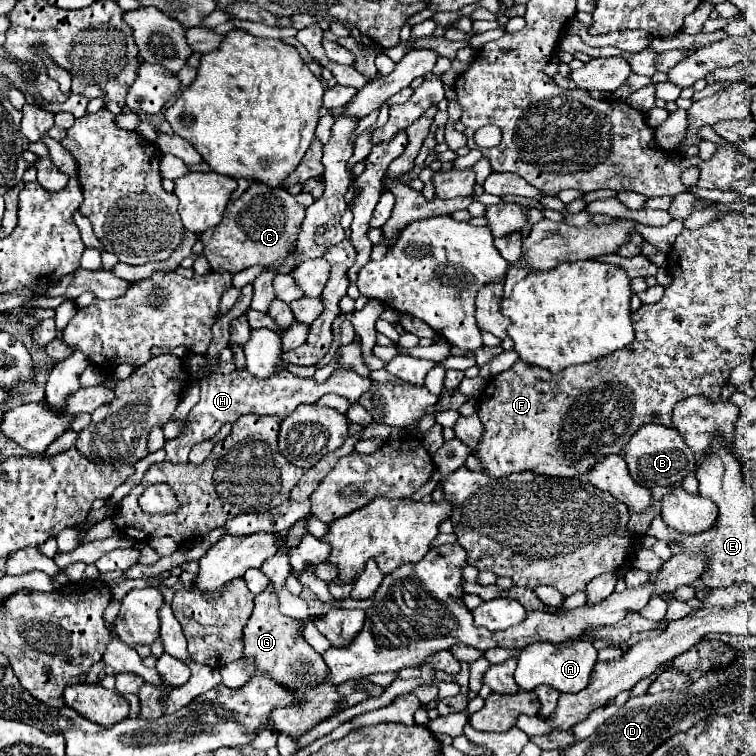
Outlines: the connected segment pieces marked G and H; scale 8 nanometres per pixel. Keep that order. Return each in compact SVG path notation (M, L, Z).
M267 584L267 588L255 596L255 610L243 628L243 658L255 662L255 674L271 676L287 690L303 696L299 702L271 710L269 720L265 722L265 726L271 730L287 734L293 742L299 742L303 734L339 712L343 696L337 692L337 686L329 682L329 668L323 656L317 654L303 638L301 620L279 612L279 598L271 584Z
M235 370L231 374L211 374L201 380L201 400L189 412L191 432L187 432L187 436L177 436L175 440L165 442L165 460L171 464L185 464L193 444L211 438L225 422L235 422L243 414L285 418L299 404L315 404L321 396L328 393L339 394L354 403L375 384L377 382L373 378L363 378L355 372L339 372L339 376L329 378L325 384L315 384L311 378L299 378L291 372L279 372L279 376L271 376L265 380L251 376L251 372L247 370Z

